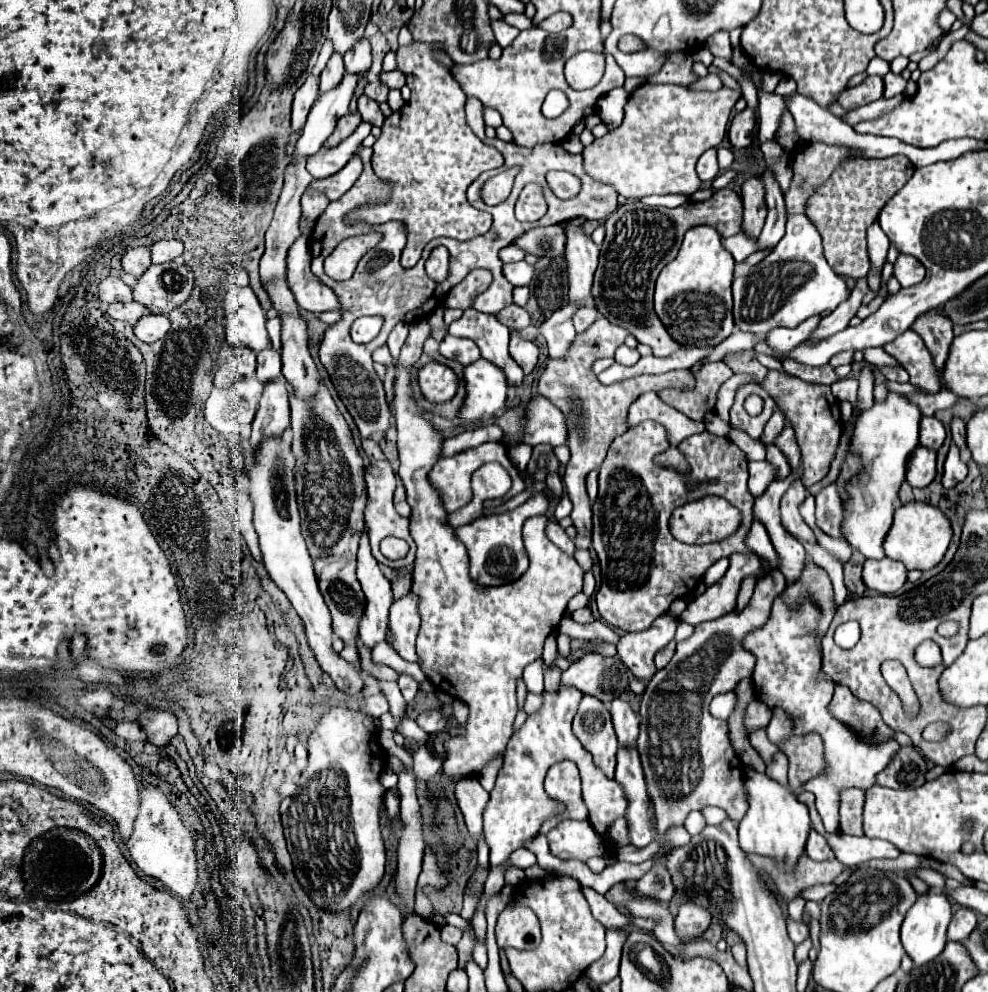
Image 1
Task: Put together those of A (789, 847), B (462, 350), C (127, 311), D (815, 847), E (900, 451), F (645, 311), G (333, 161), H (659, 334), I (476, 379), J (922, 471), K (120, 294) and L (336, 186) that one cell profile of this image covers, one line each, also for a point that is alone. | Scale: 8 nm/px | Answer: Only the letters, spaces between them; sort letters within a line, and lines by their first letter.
A
B
C
D
E
F H
G
I
J
K
L

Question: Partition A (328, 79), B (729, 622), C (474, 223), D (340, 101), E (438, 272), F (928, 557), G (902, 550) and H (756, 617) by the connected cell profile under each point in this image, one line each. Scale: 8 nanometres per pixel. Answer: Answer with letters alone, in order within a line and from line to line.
A
B H
C
D
E
F G

